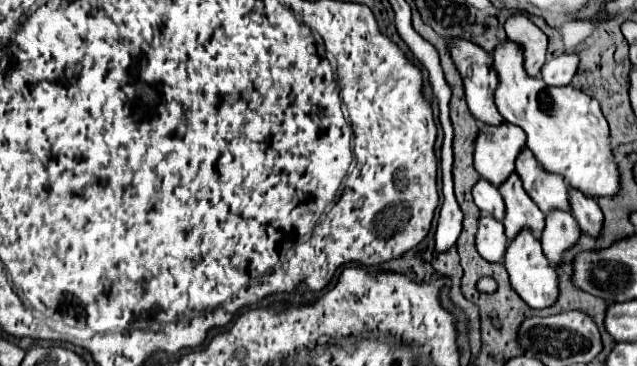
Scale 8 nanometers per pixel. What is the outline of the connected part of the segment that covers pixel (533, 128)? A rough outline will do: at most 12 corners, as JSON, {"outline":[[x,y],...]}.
{"outline":[[501,41],[495,105],[549,171],[591,197],[619,173],[597,99],[549,87]]}

